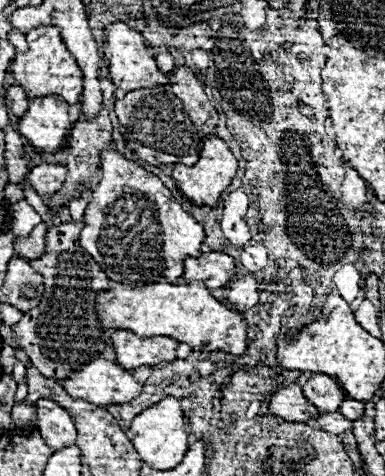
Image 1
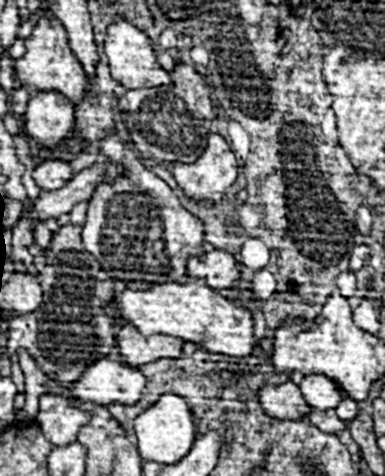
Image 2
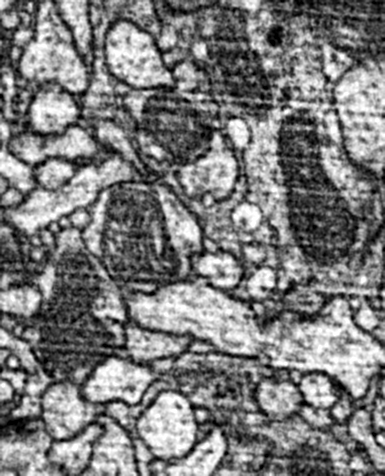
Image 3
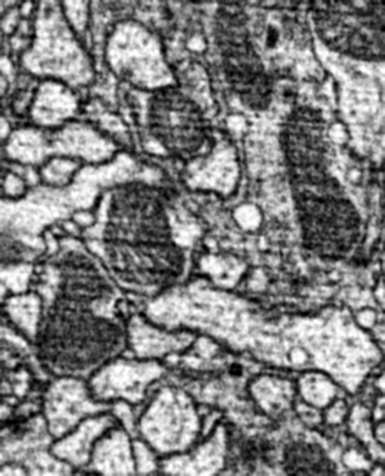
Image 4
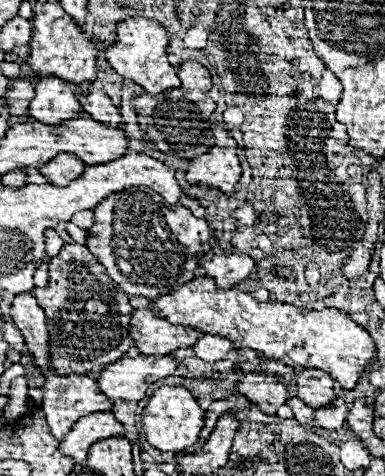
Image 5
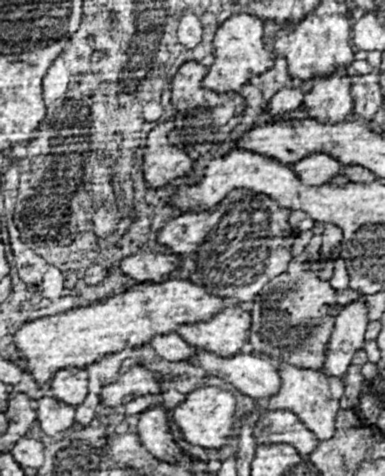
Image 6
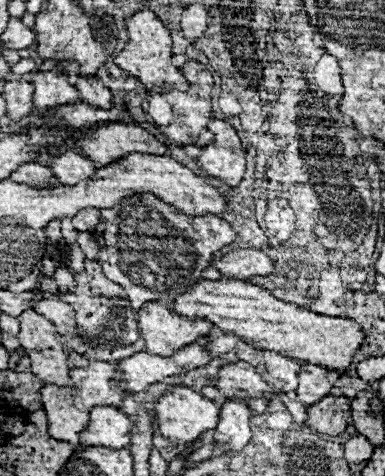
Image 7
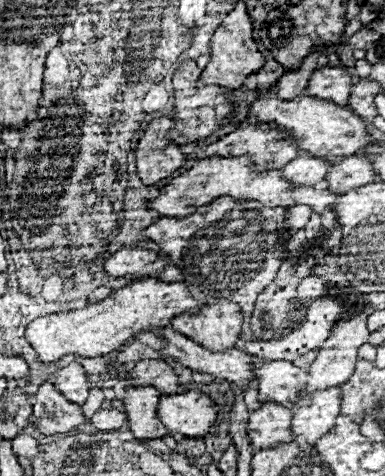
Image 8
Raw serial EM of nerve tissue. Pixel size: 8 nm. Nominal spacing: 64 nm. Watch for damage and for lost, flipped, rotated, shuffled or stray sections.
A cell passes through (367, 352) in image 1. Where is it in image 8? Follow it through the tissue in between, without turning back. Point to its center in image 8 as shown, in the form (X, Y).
(147, 306)

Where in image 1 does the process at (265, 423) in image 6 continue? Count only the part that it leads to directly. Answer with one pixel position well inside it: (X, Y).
(63, 472)

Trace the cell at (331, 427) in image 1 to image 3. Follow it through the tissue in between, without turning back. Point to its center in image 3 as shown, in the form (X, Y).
(320, 418)

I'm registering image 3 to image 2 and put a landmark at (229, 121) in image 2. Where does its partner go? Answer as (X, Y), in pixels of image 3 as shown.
(229, 121)

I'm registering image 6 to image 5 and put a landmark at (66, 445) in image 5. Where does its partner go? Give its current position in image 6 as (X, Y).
(318, 445)

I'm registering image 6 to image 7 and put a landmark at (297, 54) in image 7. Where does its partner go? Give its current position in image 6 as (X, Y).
(87, 54)

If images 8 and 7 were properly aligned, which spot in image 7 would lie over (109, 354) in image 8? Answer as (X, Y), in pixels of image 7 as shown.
(275, 354)

